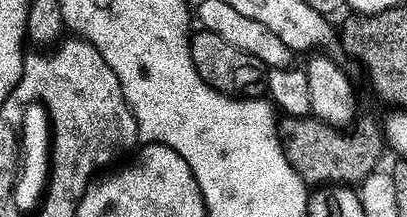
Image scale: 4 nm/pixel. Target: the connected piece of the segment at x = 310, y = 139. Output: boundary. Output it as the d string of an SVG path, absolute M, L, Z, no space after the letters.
M299 119L291 134L286 134L285 148L291 165L311 187L362 185L369 175L380 168L379 160L385 153L385 133L371 121L360 120L350 131L340 131L318 119Z

